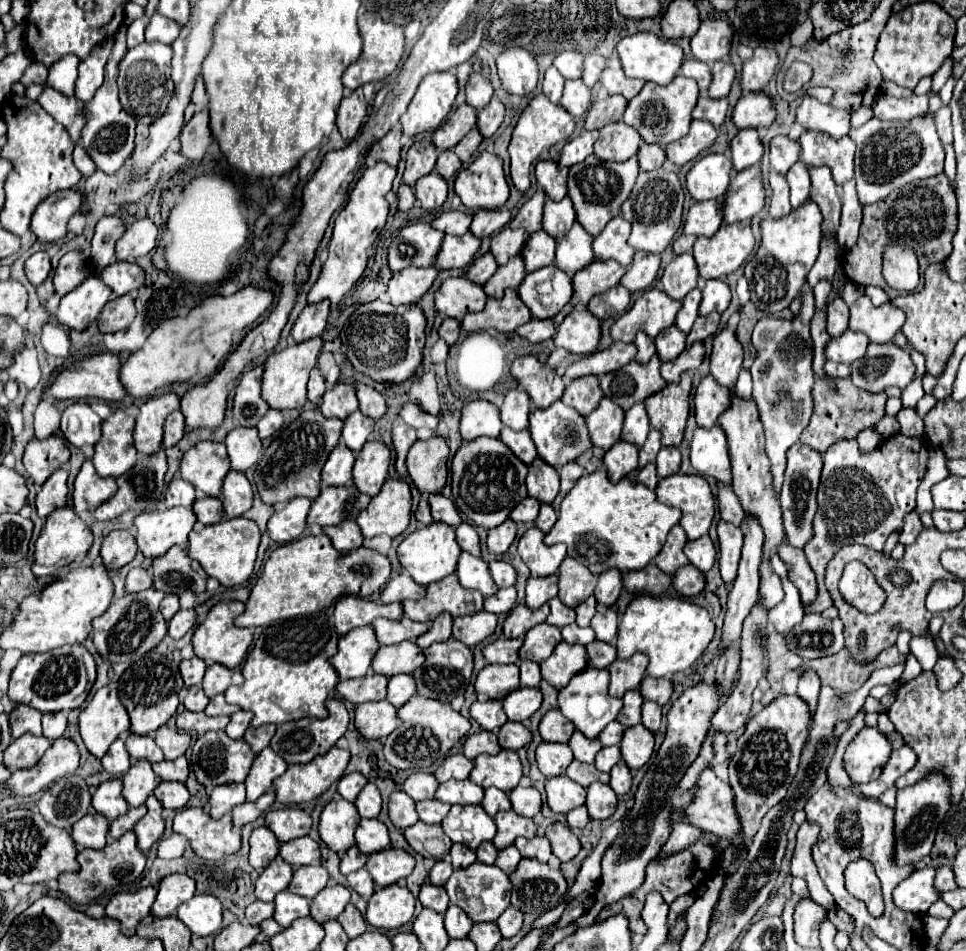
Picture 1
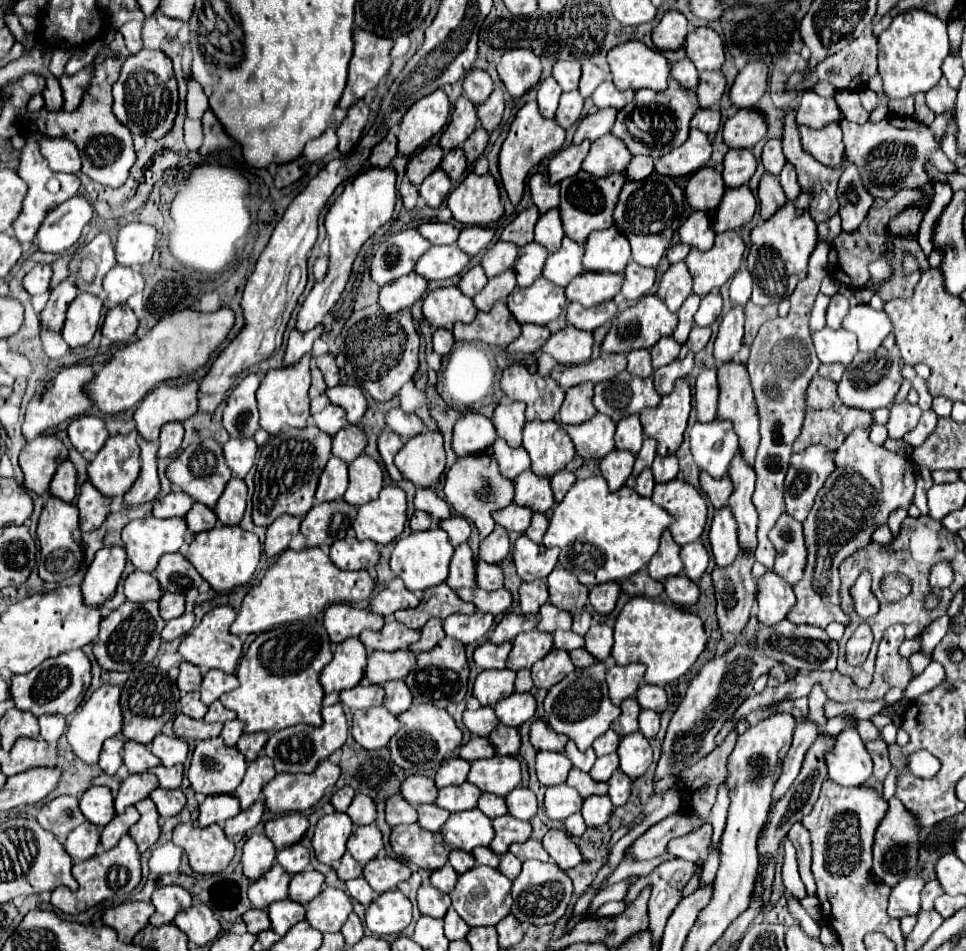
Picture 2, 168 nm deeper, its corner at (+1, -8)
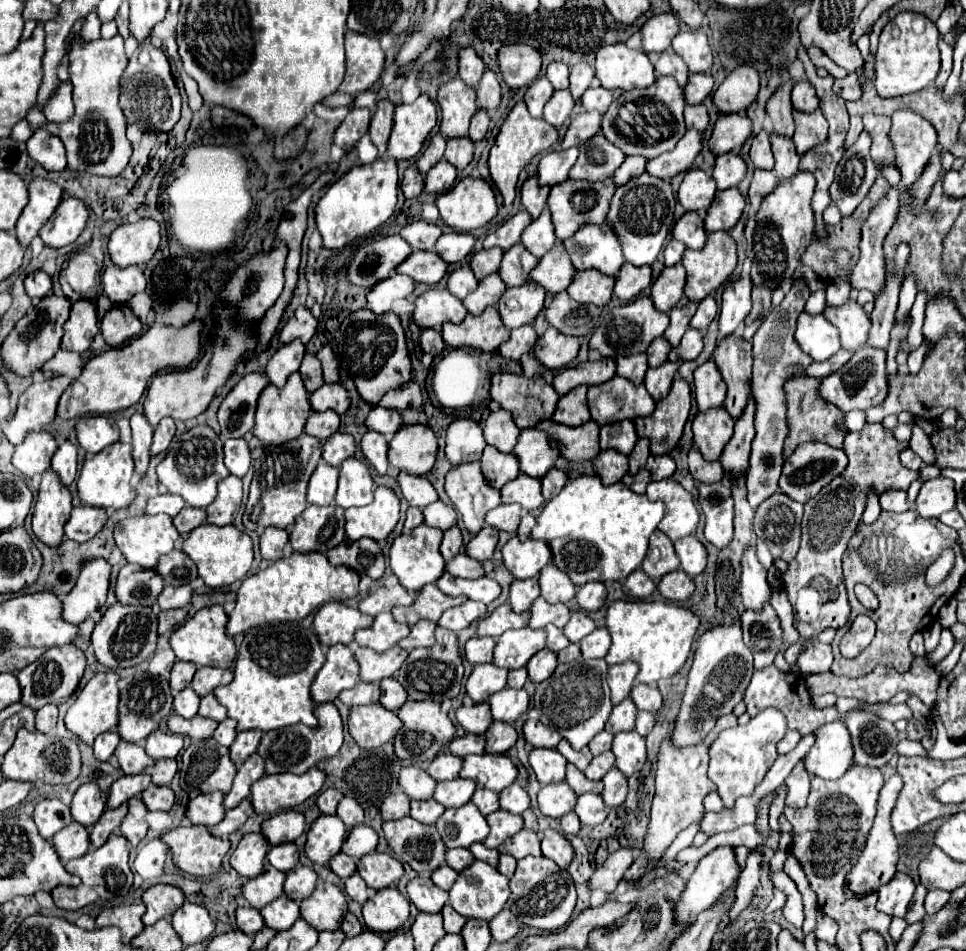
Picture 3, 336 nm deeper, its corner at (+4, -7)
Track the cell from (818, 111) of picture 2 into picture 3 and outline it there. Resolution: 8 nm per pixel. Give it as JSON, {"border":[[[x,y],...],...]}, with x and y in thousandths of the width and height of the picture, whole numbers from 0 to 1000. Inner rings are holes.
{"border":[[[828,85],[822,89],[820,110],[832,119],[841,119],[847,113],[847,102],[845,102],[845,96],[843,96],[839,85]]]}

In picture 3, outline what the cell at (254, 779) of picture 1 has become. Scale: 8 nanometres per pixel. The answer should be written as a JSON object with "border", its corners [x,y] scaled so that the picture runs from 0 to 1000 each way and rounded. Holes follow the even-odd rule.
{"border":[[[267,792],[259,794],[257,800],[251,802],[251,807],[244,813],[242,825],[238,830],[238,834],[232,836],[232,851],[240,851],[242,846],[246,846],[251,840],[255,840],[259,836],[259,828],[263,821],[267,821],[273,815],[273,800]]]}

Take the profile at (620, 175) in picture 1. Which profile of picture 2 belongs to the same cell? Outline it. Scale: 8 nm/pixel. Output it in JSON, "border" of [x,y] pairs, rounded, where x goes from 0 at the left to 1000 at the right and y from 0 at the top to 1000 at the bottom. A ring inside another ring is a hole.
{"border":[[[599,179],[593,187],[585,187],[581,191],[581,215],[579,215],[585,246],[589,250],[595,250],[597,254],[606,254],[612,244],[635,238],[635,221],[639,217],[647,191],[649,185],[645,181],[630,183],[630,185],[614,185],[606,179]]]}

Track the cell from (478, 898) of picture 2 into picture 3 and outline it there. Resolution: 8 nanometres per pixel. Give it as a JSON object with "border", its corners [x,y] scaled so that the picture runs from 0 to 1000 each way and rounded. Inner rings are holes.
{"border":[[[491,905],[484,914],[474,918],[472,928],[466,935],[466,952],[480,964],[489,964],[489,966],[499,966],[499,968],[507,968],[513,960],[518,960],[524,952],[528,943],[528,933],[526,933],[526,924],[509,910],[501,907],[501,905]]]}

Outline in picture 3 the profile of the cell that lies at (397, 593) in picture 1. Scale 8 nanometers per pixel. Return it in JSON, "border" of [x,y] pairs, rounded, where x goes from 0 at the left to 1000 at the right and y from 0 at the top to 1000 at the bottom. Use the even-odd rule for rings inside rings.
{"border":[[[414,615],[393,617],[375,630],[371,640],[379,647],[389,649],[395,642],[406,642],[406,638],[410,638],[410,636],[427,636],[427,632],[429,632],[427,626]]]}

